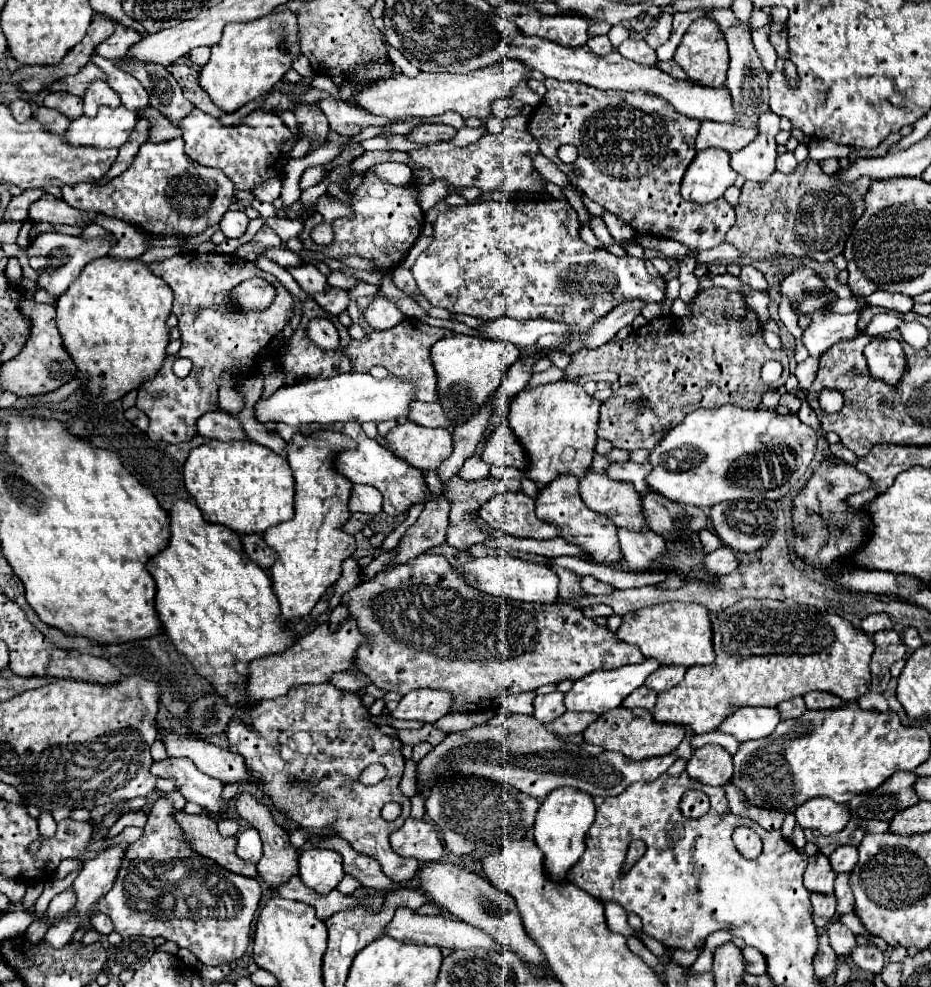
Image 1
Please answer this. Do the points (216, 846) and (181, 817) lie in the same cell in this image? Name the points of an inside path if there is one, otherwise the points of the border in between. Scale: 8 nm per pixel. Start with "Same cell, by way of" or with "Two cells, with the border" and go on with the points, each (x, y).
Same cell, by way of (199, 833)

